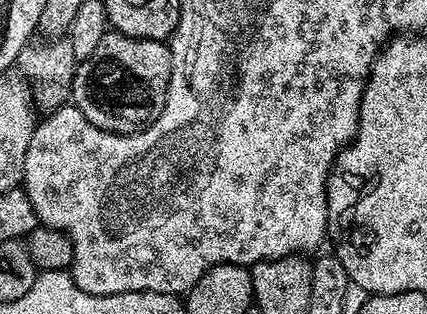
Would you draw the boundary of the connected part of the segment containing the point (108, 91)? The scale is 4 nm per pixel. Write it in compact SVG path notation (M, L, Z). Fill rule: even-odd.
M106 30L95 54L77 65L72 103L95 126L108 132L136 132L155 122L167 102L173 54L168 43L140 40Z

